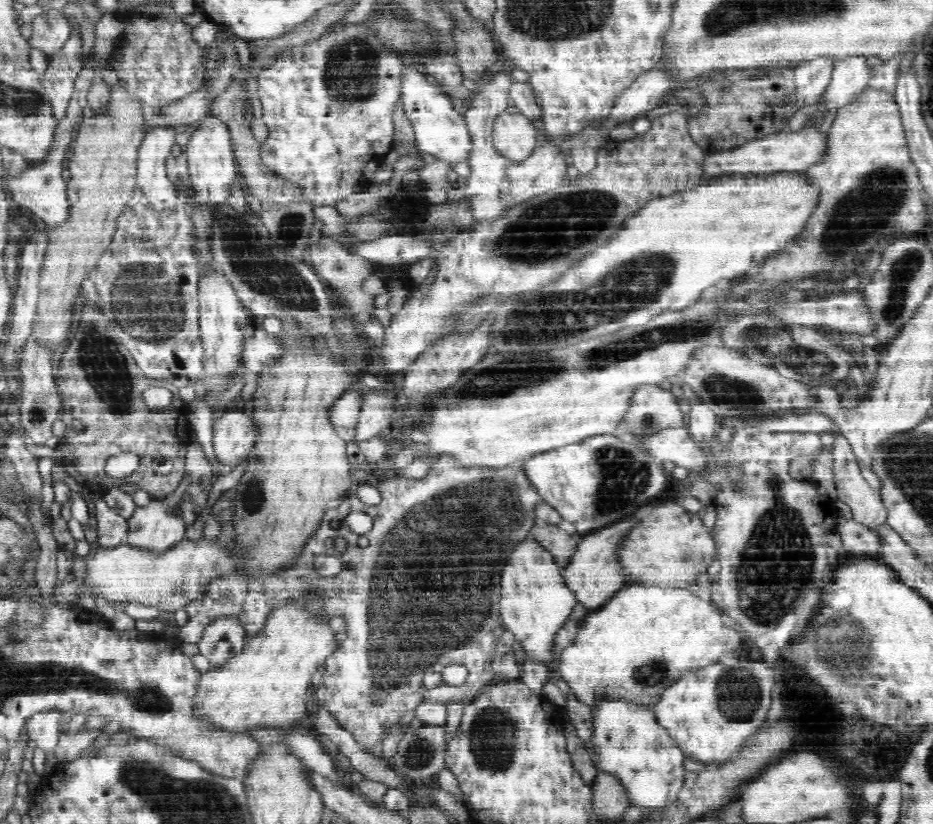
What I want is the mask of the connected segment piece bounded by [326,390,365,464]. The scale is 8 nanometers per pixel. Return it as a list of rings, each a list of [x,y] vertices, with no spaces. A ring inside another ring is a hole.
[[[348,390],[334,398],[326,410],[326,419],[332,424],[336,434],[345,441],[348,461],[357,464],[365,463],[364,454],[360,452],[355,440],[355,428],[359,421],[361,405],[360,395]]]

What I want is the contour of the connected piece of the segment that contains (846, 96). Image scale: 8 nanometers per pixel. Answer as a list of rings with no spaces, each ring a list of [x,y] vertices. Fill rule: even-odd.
[[[863,55],[834,59],[830,84],[821,96],[824,116],[830,110],[843,108],[858,100],[857,97],[867,88],[868,78],[870,72]]]

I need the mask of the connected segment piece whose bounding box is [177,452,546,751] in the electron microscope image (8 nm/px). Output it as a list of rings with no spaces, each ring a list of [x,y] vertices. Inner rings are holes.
[[[442,452],[423,478],[396,477],[389,473],[374,482],[381,496],[379,504],[368,505],[357,495],[348,495],[331,505],[322,528],[309,542],[305,558],[285,576],[260,578],[252,582],[229,572],[214,578],[207,584],[205,600],[190,601],[184,606],[189,619],[177,632],[177,638],[196,643],[210,623],[222,617],[236,619],[247,636],[254,637],[264,630],[269,616],[277,608],[294,607],[322,624],[328,623],[333,616],[342,617],[346,622],[346,639],[342,643],[337,642],[333,654],[326,658],[326,670],[318,688],[315,688],[316,696],[319,704],[353,734],[358,748],[366,751],[384,740],[384,732],[402,720],[406,710],[417,709],[422,700],[469,702],[482,686],[498,679],[491,668],[492,660],[514,653],[515,637],[508,634],[500,620],[501,576],[512,552],[517,550],[516,546],[524,542],[538,524],[537,506],[546,504],[545,498],[526,474],[526,465],[528,458],[518,458],[506,466],[488,466],[465,462],[457,455]],[[351,510],[364,511],[372,517],[374,526],[370,532],[358,535],[350,530],[345,518]],[[336,535],[346,537],[350,543],[344,554],[335,552],[331,546]],[[323,553],[335,555],[342,562],[342,570],[336,576],[323,577],[314,572],[314,558]],[[450,664],[466,666],[466,680],[460,686],[442,681],[434,688],[426,688],[423,682],[425,672],[430,668],[440,672]]]

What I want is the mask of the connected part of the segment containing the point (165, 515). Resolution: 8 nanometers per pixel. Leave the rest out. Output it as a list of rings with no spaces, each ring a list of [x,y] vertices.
[[[160,500],[137,507],[128,519],[128,535],[123,545],[158,558],[185,540],[187,529],[180,517],[168,513],[169,507]]]

